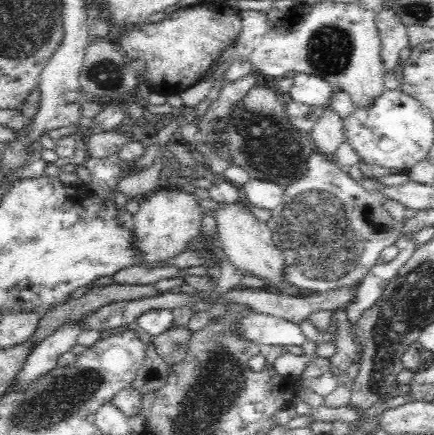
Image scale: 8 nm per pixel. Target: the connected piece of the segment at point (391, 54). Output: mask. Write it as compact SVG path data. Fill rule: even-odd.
M388 8L375 14L375 25L380 39L380 60L384 72L394 72L400 60L400 50L409 46L406 27Z

